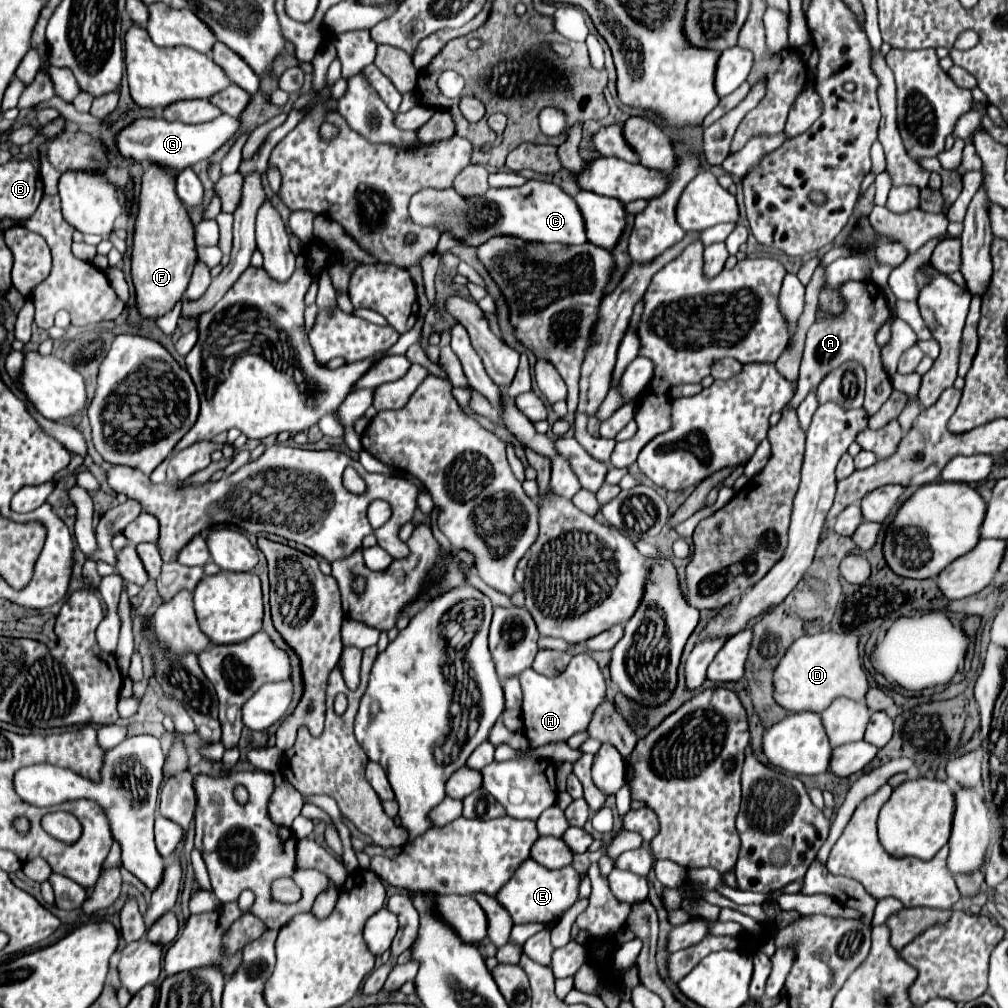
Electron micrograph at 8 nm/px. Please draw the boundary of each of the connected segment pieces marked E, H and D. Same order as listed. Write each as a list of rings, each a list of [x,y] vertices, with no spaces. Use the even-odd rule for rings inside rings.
[[[535,860],[523,862],[519,870],[513,874],[513,878],[497,892],[495,896],[501,906],[507,908],[515,924],[525,924],[525,922],[541,922],[551,926],[563,914],[577,902],[579,898],[579,872],[573,866],[565,866],[561,870],[547,870],[545,866],[537,864]]]
[[[589,654],[573,656],[565,672],[559,676],[549,678],[529,668],[519,680],[523,688],[523,732],[531,740],[531,748],[549,742],[565,742],[573,734],[583,732],[591,720],[591,710],[595,710],[605,694],[605,678]]]
[[[819,632],[813,636],[801,636],[791,644],[775,670],[775,700],[791,712],[823,712],[835,698],[847,696],[851,700],[863,700],[867,690],[869,678],[859,656],[859,638],[847,632]]]

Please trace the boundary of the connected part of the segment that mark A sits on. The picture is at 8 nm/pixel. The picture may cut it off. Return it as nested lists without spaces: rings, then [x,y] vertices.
[[[851,280],[841,286],[841,294],[847,300],[845,314],[839,318],[819,314],[817,322],[807,332],[803,362],[801,362],[801,370],[799,370],[799,388],[797,388],[795,396],[791,398],[791,402],[785,406],[785,410],[795,410],[805,400],[805,396],[823,382],[823,378],[831,370],[835,370],[837,366],[841,366],[845,362],[859,362],[867,372],[867,390],[865,390],[863,408],[867,410],[869,416],[881,408],[881,404],[889,398],[889,394],[893,390],[889,376],[881,368],[879,346],[875,342],[875,332],[881,328],[881,324],[889,316],[889,308],[885,304],[885,296],[883,296],[881,288],[875,286],[873,282],[853,282]]]

